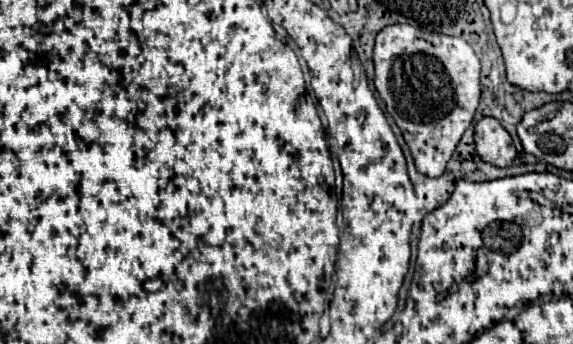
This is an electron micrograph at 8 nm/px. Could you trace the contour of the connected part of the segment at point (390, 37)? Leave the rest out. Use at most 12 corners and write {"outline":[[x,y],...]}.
{"outline":[[410,24],[376,36],[376,90],[416,170],[442,176],[480,60]]}

